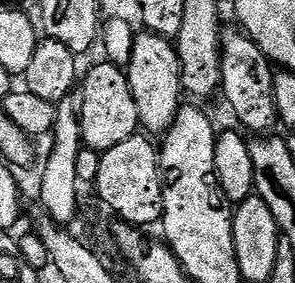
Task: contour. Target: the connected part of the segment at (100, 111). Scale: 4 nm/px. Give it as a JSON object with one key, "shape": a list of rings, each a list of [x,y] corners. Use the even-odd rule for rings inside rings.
{"shape":[[[101,61],[90,72],[85,72],[80,83],[80,118],[82,120],[82,141],[93,151],[104,152],[120,141],[128,141],[139,130],[136,101],[132,101],[132,89],[126,80],[123,68],[115,63]]]}

